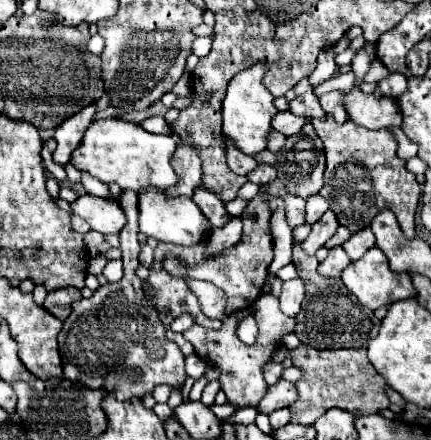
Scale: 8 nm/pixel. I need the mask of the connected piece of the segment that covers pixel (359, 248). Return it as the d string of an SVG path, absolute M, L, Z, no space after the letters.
M363 228L361 232L357 232L357 234L353 234L345 244L343 244L343 248L345 248L345 252L347 252L347 256L351 258L351 260L359 260L369 248L373 248L375 246L375 236L373 236L373 232L371 232L371 228Z

